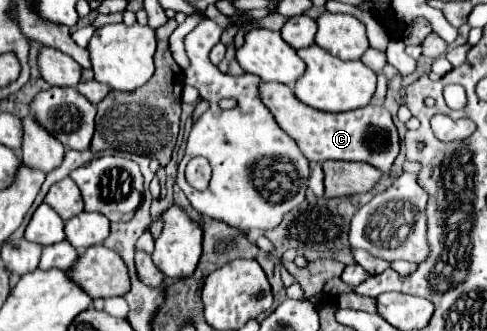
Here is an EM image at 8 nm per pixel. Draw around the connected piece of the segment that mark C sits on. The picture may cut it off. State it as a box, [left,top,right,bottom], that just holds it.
[261,82,399,174]

